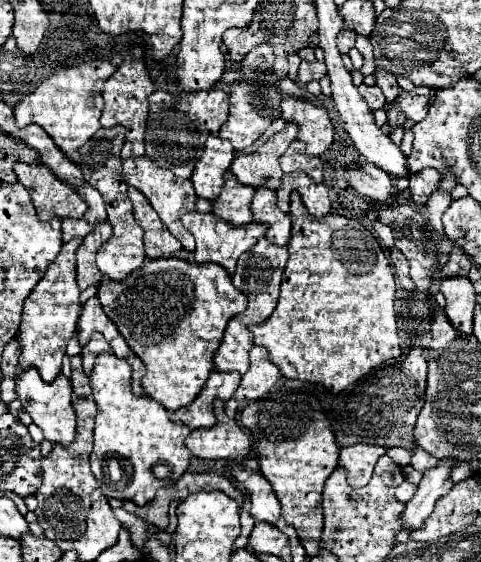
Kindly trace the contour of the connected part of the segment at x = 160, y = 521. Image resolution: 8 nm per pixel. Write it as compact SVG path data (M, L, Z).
M164 487L162 491L158 491L156 499L152 503L148 503L146 507L138 507L130 501L126 501L122 507L128 511L128 513L134 513L138 517L142 517L146 523L158 527L160 531L164 531L168 527L168 507L170 503L174 501L174 495L170 495L170 491Z

